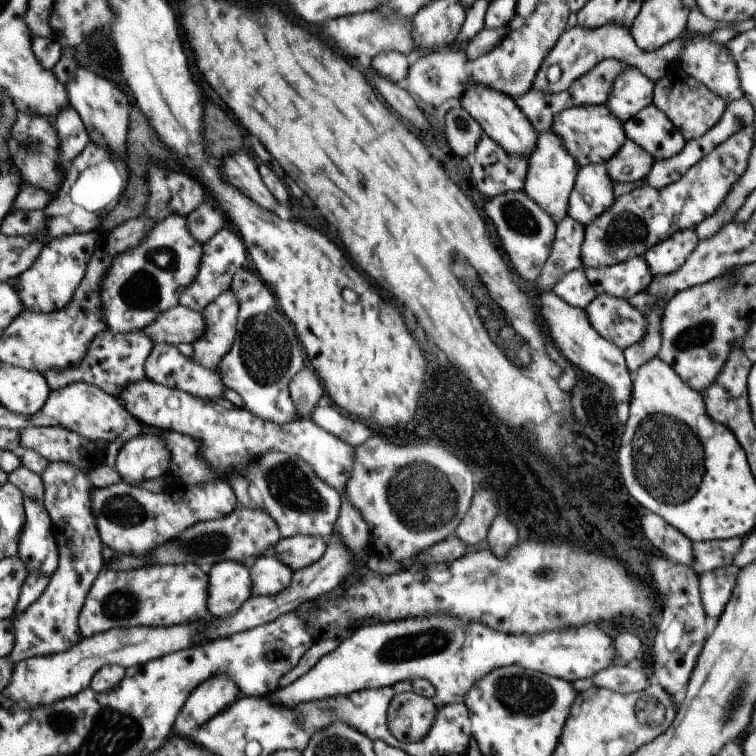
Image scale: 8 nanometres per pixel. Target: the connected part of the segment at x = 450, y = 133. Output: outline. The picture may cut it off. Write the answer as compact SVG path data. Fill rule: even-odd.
M453 106L444 114L442 128L445 128L443 134L447 136L450 150L463 158L475 152L477 142L484 134L477 121L461 106Z

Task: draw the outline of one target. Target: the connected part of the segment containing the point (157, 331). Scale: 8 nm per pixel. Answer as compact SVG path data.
M179 304L157 314L153 321L149 322L143 332L152 344L190 344L197 340L205 330L205 321L200 312Z

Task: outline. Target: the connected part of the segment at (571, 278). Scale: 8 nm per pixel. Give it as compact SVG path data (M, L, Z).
M582 268L566 272L565 276L561 276L551 291L555 296L558 296L569 304L569 306L577 308L587 308L589 302L595 298L596 292L591 288L589 282L585 278L585 273Z

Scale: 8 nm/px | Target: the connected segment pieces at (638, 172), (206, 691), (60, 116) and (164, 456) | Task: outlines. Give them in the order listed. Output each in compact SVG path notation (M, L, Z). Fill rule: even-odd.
M625 139L621 148L604 165L613 182L637 182L646 176L652 162L652 158L635 142Z
M213 674L192 690L179 709L173 722L172 733L178 737L191 736L212 716L233 704L241 696L233 680L225 674Z
M71 107L59 110L52 123L59 142L59 164L66 168L90 143L90 138L79 115Z
M151 425L123 442L113 464L123 484L138 487L143 480L155 480L168 474L170 454L165 442Z

